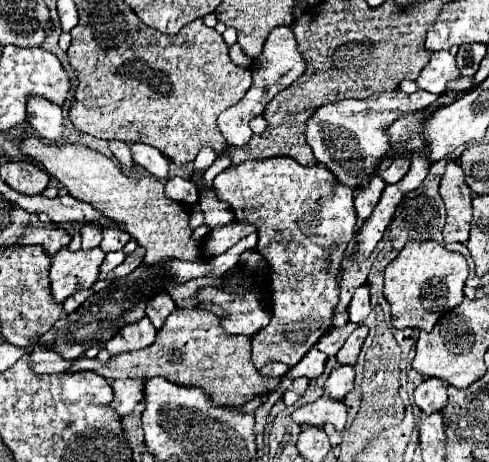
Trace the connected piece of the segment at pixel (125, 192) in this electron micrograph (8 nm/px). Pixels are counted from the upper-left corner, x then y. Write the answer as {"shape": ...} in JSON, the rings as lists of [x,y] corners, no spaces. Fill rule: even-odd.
{"shape":[[[28,136],[22,142],[24,154],[28,154],[32,160],[42,164],[48,174],[58,178],[68,192],[82,200],[92,204],[94,208],[102,210],[110,220],[122,222],[126,226],[126,232],[142,246],[146,248],[144,264],[154,264],[164,258],[182,258],[182,260],[196,260],[202,256],[202,242],[192,240],[192,230],[188,228],[190,210],[186,210],[184,204],[174,202],[164,196],[164,184],[152,176],[130,180],[126,178],[114,162],[86,146],[76,144],[46,144],[40,138]]]}

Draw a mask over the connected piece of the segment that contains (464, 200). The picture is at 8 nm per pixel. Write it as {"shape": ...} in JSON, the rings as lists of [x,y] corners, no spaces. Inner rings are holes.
{"shape":[[[448,160],[446,172],[440,180],[440,196],[446,206],[444,242],[466,242],[472,220],[472,190],[464,182],[458,162]]]}

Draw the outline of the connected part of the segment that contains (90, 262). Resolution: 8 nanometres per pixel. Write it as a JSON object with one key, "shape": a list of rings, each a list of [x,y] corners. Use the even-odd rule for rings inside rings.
{"shape":[[[100,248],[92,250],[60,250],[52,256],[50,268],[50,292],[54,302],[62,304],[72,292],[80,288],[90,288],[98,278],[98,268],[104,260],[104,252]]]}

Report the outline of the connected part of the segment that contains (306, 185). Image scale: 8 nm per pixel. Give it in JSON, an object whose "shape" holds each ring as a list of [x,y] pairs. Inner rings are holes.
{"shape":[[[266,158],[256,162],[244,162],[220,172],[212,184],[216,198],[230,206],[236,222],[254,224],[258,228],[256,250],[264,256],[270,268],[270,296],[272,316],[270,324],[252,336],[252,362],[260,370],[268,362],[284,362],[294,366],[304,354],[324,336],[330,326],[332,310],[338,304],[338,282],[336,274],[324,274],[324,262],[330,256],[340,266],[346,244],[356,232],[356,210],[354,210],[354,188],[340,184],[336,176],[318,164],[302,166],[292,158]]]}

